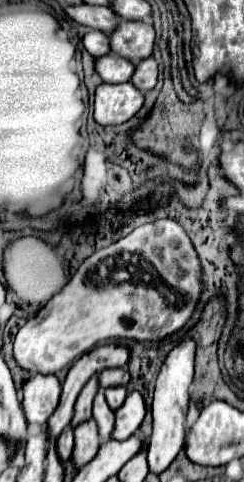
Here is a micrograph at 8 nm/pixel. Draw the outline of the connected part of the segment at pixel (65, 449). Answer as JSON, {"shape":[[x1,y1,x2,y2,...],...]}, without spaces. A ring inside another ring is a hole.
{"shape":[[65,427,61,437,57,437,57,453,61,461,67,461,71,457,71,451,73,451,73,429]]}

